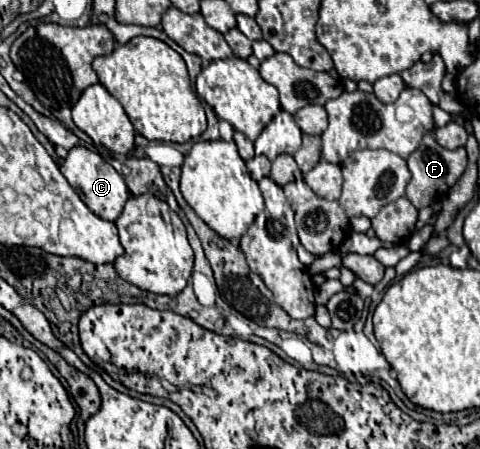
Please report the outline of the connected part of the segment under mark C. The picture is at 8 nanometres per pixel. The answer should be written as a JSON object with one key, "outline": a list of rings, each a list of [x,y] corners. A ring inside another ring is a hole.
{"outline":[[[73,147],[61,165],[61,173],[95,215],[107,221],[117,221],[125,207],[125,201],[129,199],[129,189],[123,177],[99,153],[85,147]]]}

